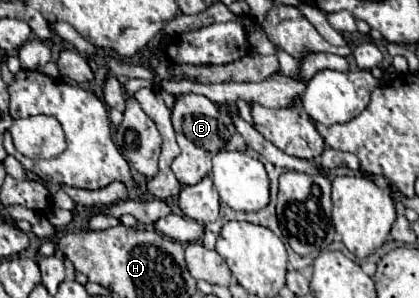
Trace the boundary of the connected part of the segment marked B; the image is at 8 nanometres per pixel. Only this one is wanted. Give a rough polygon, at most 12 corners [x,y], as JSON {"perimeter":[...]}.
{"perimeter":[[178,95],[172,173],[196,185],[220,149],[246,141],[204,95]]}

